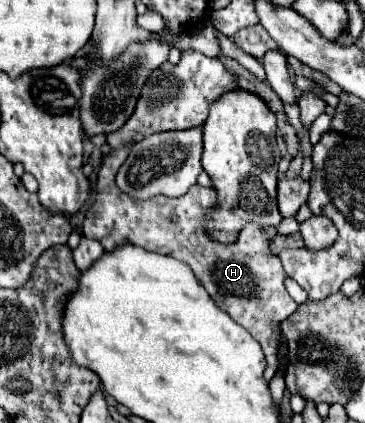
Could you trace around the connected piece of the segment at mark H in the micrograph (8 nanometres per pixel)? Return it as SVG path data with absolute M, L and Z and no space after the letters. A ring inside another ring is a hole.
M124 144L124 148L116 148L108 156L102 156L94 202L86 212L82 226L84 236L100 240L104 250L112 250L118 244L132 242L146 250L162 252L174 256L176 260L186 262L194 270L200 284L216 300L216 304L260 342L268 362L264 378L266 382L270 382L278 370L276 344L280 334L276 326L298 308L298 304L290 298L290 294L284 288L286 272L282 270L280 258L270 250L270 240L274 234L278 234L276 228L264 228L262 224L246 224L240 230L236 242L220 244L206 230L210 212L216 210L218 206L216 190L204 188L200 184L194 184L180 198L168 196L152 196L148 200L130 198L114 182L114 176L120 170L122 162L128 158L130 148L132 148L130 144ZM172 216L176 216L176 222L172 220Z

